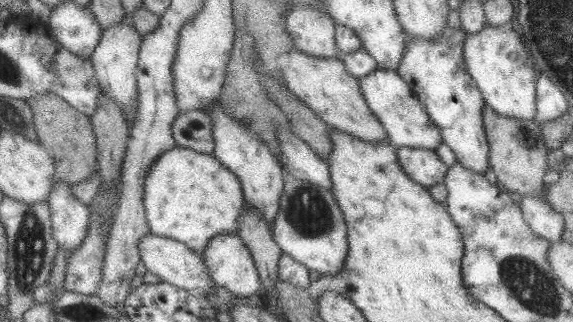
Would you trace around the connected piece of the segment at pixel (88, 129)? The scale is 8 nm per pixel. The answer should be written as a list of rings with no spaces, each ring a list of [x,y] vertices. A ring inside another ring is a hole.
[[[56,93],[32,97],[30,104],[35,113],[40,139],[56,158],[58,179],[72,186],[92,179],[98,173],[96,169],[100,162],[99,139],[93,118]]]

